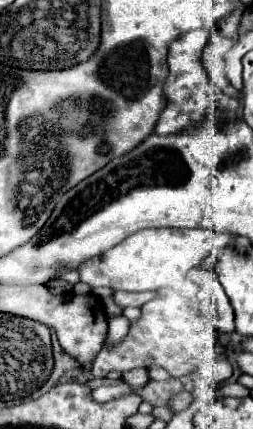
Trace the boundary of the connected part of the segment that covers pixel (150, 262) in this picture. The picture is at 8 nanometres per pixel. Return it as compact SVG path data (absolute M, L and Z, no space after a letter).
M146 228L136 234L130 234L114 248L102 252L98 258L88 258L78 266L80 282L88 284L92 290L106 286L112 290L158 290L166 284L184 280L190 268L202 264L202 260L214 250L230 242L228 234L218 234L204 228Z

